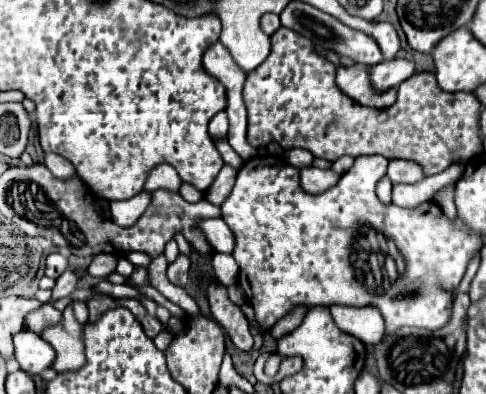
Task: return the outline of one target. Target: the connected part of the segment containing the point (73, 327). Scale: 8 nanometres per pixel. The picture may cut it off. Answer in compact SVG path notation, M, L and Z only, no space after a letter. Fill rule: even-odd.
M66 307L60 323L46 327L40 333L40 337L56 351L56 359L52 363L54 371L76 371L84 365L84 341L80 339L80 331L82 325L74 319L72 307Z

